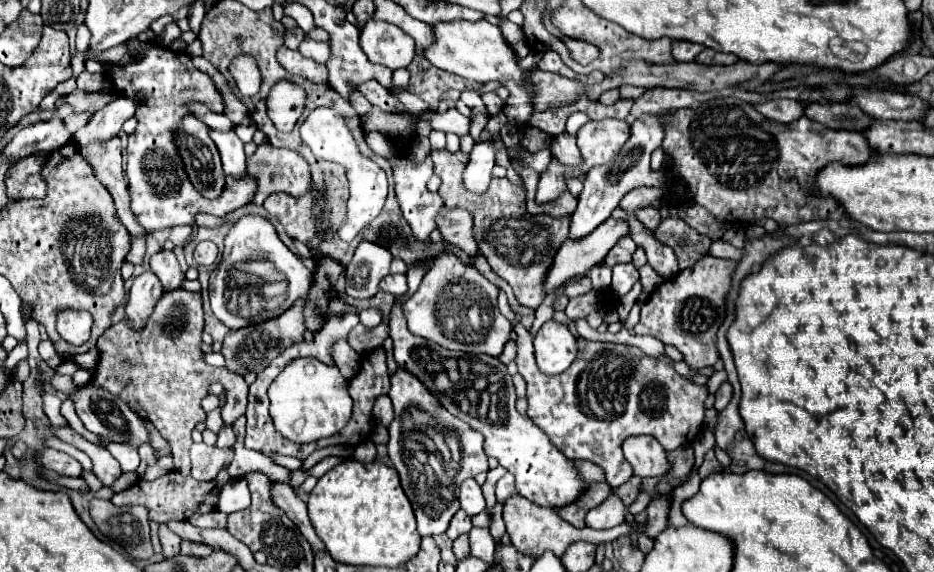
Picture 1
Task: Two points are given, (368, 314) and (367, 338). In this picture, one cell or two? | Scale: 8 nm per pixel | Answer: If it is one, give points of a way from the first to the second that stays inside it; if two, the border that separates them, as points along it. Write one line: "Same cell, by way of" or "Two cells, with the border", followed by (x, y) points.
Two cells, with the border (360, 322), (363, 323), (365, 327), (368, 328), (378, 327), (382, 323)

